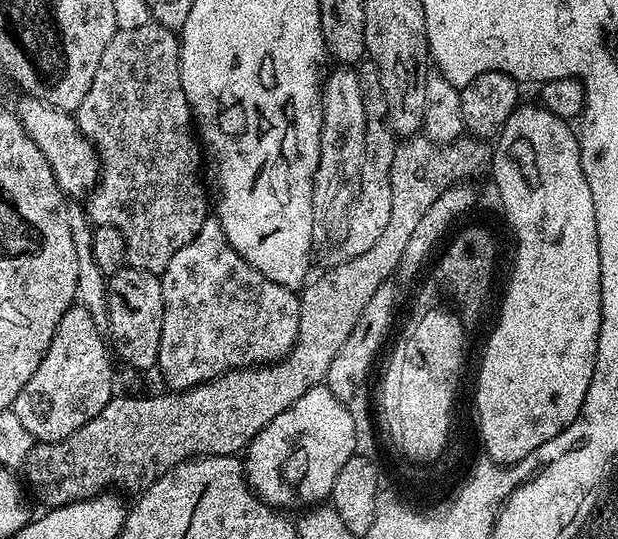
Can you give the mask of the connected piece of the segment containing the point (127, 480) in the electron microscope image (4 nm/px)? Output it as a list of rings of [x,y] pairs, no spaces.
[[[408,136],[396,147],[394,164],[390,164],[390,221],[382,236],[369,250],[353,258],[340,260],[337,266],[329,268],[325,274],[311,279],[299,291],[300,315],[298,316],[298,340],[294,348],[285,358],[278,362],[270,362],[263,366],[249,366],[243,370],[227,370],[208,382],[192,386],[188,390],[167,392],[168,394],[152,394],[149,398],[120,398],[114,396],[78,432],[70,432],[66,440],[57,442],[36,442],[32,451],[28,453],[22,470],[28,473],[28,482],[41,502],[41,507],[55,508],[85,502],[95,494],[102,494],[115,488],[117,491],[136,490],[143,492],[150,488],[170,468],[188,462],[191,458],[205,458],[206,456],[233,456],[247,451],[248,445],[274,420],[274,416],[282,416],[294,400],[306,396],[310,388],[324,382],[326,372],[330,372],[330,363],[342,348],[346,336],[354,332],[354,324],[358,324],[358,316],[362,316],[362,308],[370,301],[370,296],[378,292],[389,281],[391,274],[395,275],[400,269],[402,252],[406,252],[406,243],[410,240],[410,232],[422,220],[426,208],[446,192],[446,188],[457,184],[467,183],[468,178],[480,174],[492,165],[490,146],[485,139],[463,136],[450,143],[436,143],[425,136]]]

